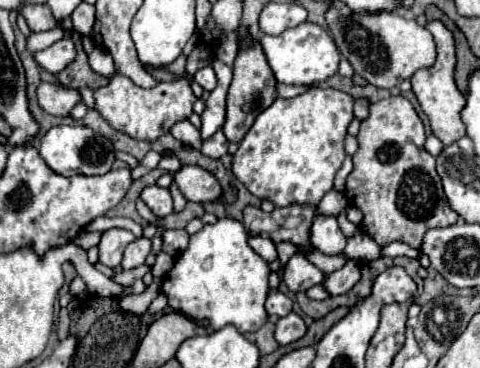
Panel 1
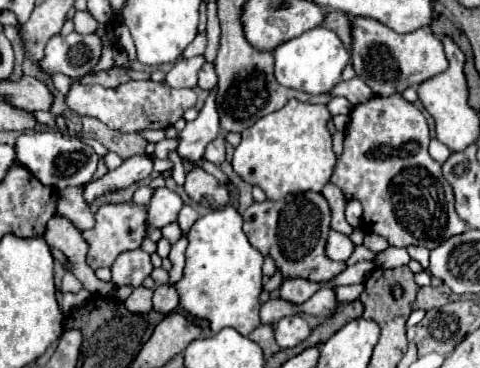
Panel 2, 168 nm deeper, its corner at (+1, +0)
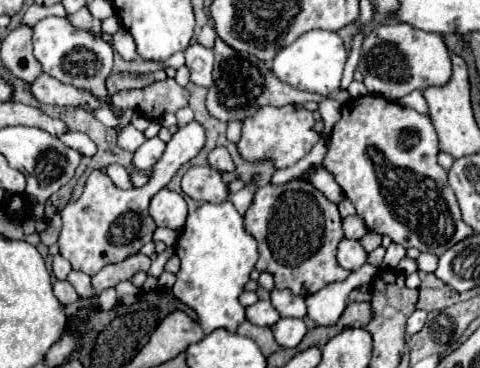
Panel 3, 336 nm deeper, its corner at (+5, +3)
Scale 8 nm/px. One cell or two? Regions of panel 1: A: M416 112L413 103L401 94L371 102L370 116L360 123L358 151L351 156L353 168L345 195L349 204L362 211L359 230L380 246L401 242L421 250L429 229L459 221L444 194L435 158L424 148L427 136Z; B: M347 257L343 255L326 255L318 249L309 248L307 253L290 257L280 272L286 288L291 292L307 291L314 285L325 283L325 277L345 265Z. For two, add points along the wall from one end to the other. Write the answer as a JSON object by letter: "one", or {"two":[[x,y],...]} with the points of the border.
{"A":"one","B":{"two":[[306,253],[306,257],[325,275]]}}

